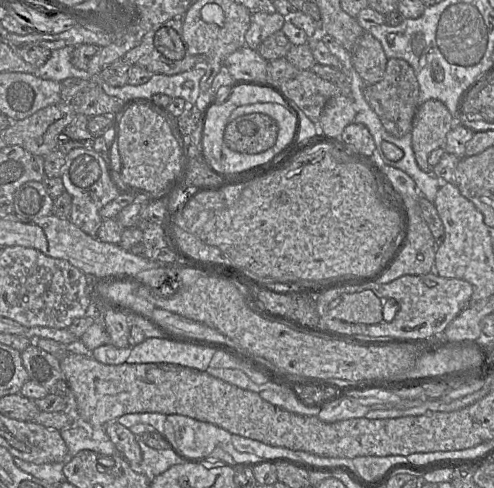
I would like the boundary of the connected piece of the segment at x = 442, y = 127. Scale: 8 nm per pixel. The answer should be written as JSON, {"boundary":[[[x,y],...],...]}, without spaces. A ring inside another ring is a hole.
{"boundary":[[[429,99],[419,105],[412,126],[412,147],[416,162],[424,172],[433,173],[433,167],[429,165],[428,157],[433,150],[444,147],[446,136],[455,125],[456,120],[446,105],[438,99]]]}

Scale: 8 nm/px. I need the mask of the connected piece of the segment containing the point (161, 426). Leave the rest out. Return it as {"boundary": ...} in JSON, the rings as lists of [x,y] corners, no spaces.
{"boundary":[[[131,413],[120,416],[117,421],[130,429],[133,425],[144,423],[152,426],[158,433],[164,436],[164,438],[176,448],[178,448],[185,456],[193,458],[201,458],[211,456],[216,449],[222,449],[224,452],[230,454],[234,463],[241,465],[242,463],[249,463],[251,467],[263,462],[263,460],[250,453],[239,452],[232,444],[232,434],[223,428],[220,428],[214,424],[208,422],[202,422],[187,416],[170,414],[165,415],[162,413]]]}

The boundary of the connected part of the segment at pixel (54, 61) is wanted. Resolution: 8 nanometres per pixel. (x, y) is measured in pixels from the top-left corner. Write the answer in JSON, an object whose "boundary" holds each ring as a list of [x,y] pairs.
{"boundary":[[[65,46],[51,50],[48,60],[35,70],[35,75],[42,79],[50,79],[62,82],[67,78],[81,78],[95,80],[88,71],[75,67],[71,62],[71,56],[76,46]]]}

